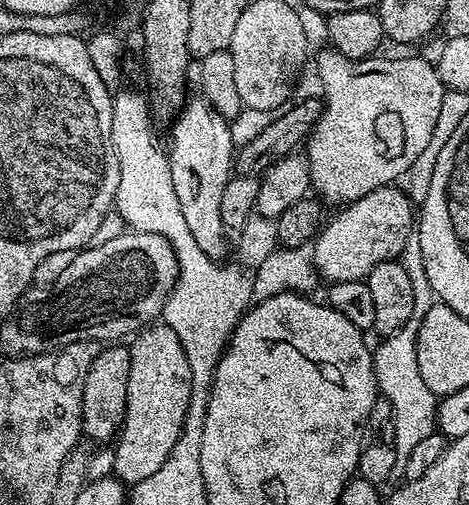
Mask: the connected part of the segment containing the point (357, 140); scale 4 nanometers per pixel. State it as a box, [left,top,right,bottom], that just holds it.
[307,46,446,206]

